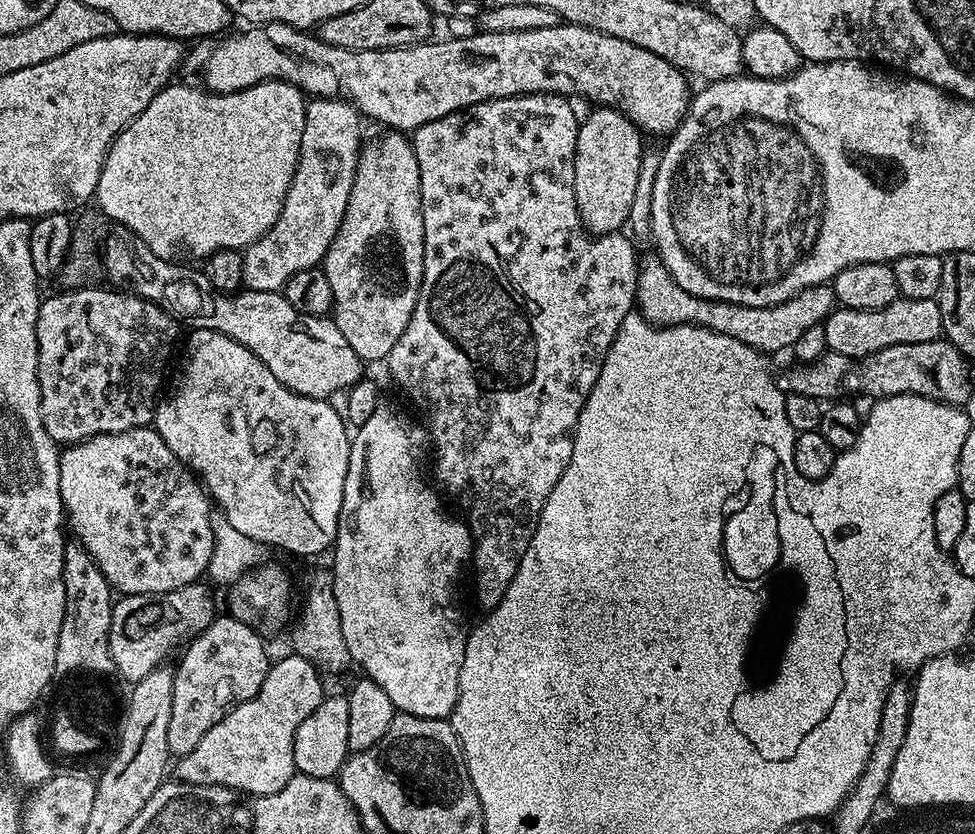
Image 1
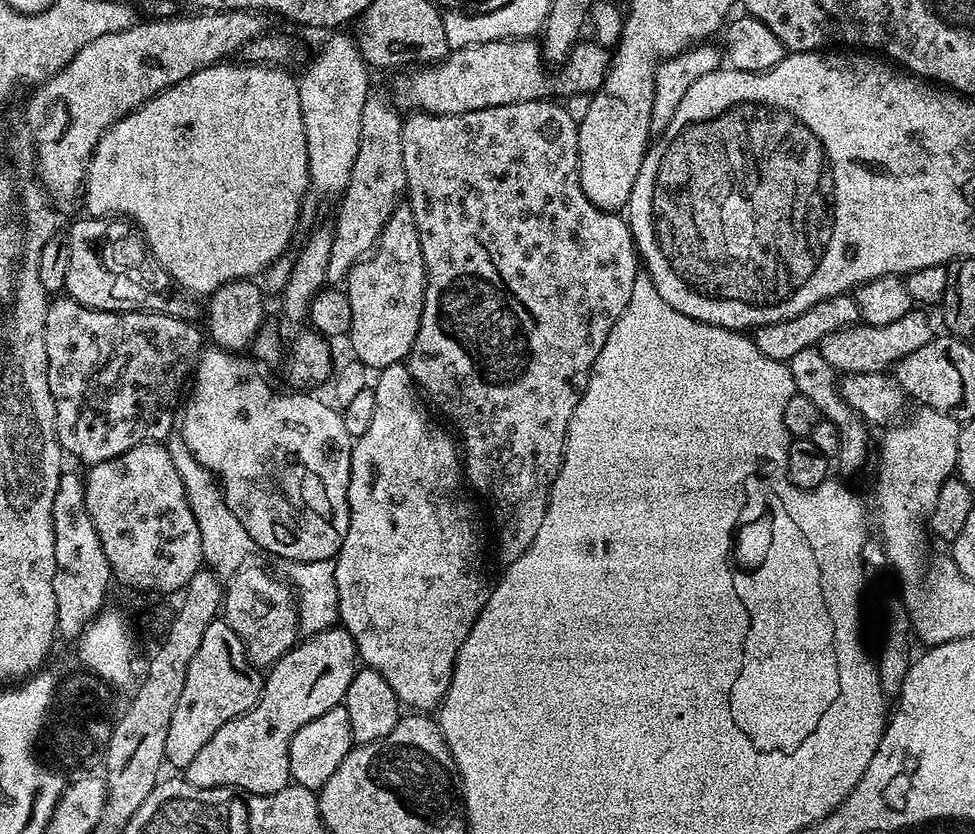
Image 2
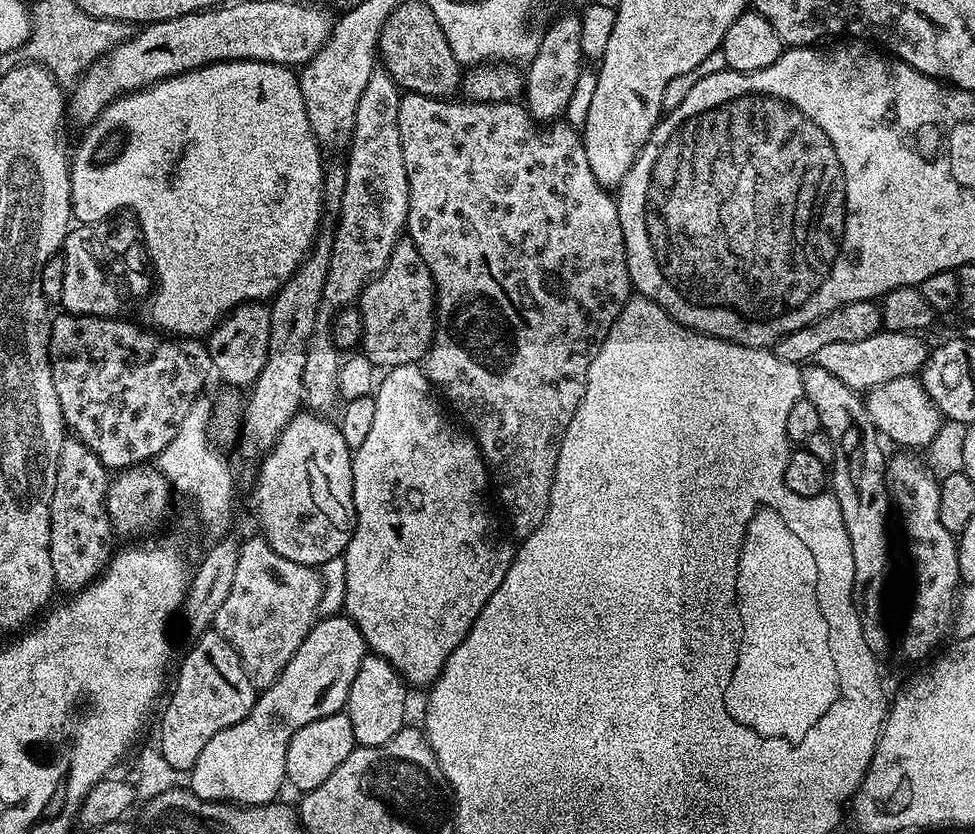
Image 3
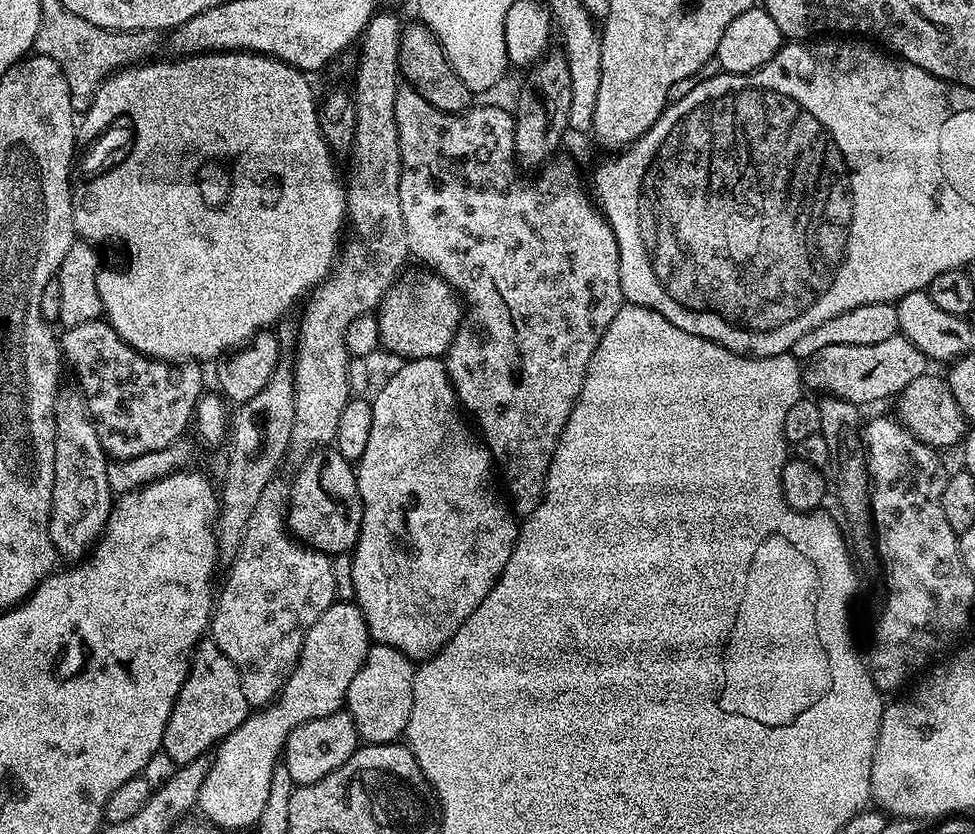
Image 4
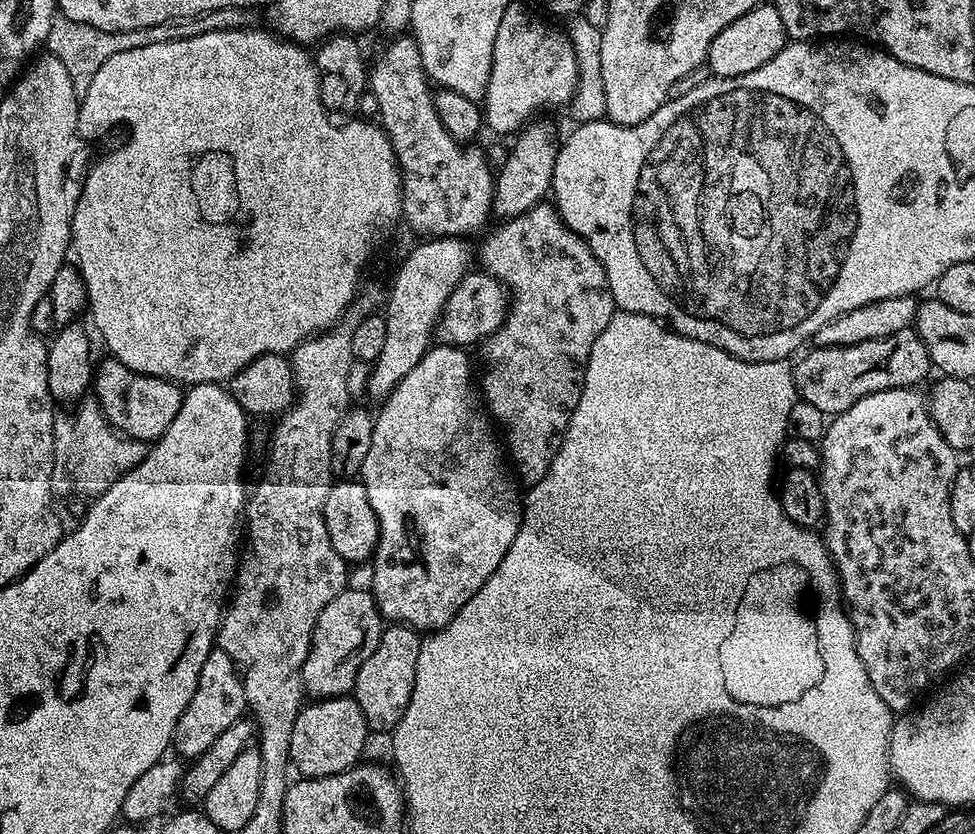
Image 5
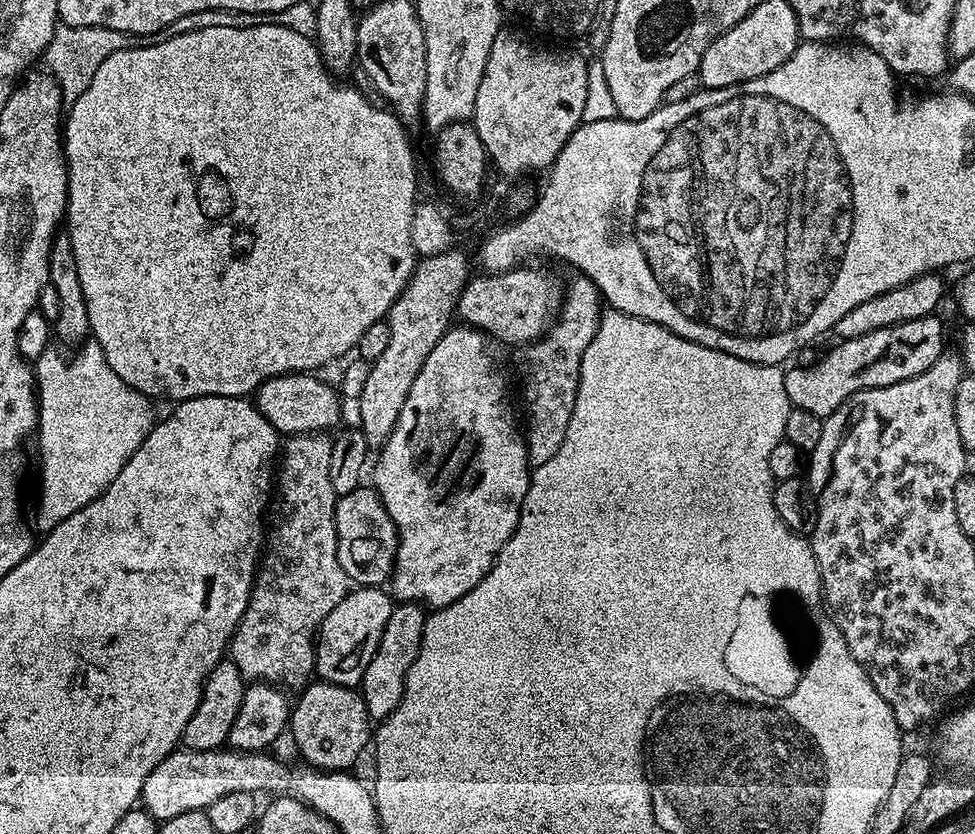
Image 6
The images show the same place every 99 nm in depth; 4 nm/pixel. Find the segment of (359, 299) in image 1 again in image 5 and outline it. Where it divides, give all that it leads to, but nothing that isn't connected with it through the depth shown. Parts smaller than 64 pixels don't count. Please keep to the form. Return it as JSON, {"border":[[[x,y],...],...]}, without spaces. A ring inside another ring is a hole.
{"border":[[[469,271],[468,275],[462,278],[462,282],[454,286],[454,294],[446,298],[446,306],[442,310],[440,321],[436,324],[435,339],[449,348],[467,349],[468,344],[479,345],[502,326],[505,316],[508,315],[509,299],[504,285],[499,284],[487,272]]]}

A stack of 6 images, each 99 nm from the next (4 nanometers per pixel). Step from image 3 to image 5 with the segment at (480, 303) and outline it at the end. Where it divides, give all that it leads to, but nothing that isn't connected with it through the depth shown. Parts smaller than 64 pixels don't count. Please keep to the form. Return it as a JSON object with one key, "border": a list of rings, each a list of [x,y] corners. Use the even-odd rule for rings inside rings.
{"border":[[[400,34],[392,40],[384,48],[384,53],[376,60],[376,65],[373,63],[370,68],[370,92],[371,95],[376,95],[376,108],[380,111],[378,117],[379,123],[384,129],[384,133],[388,135],[388,141],[392,144],[392,153],[396,155],[396,163],[400,169],[400,206],[402,209],[403,223],[408,223],[416,232],[421,232],[421,237],[424,238],[441,238],[443,236],[458,236],[461,238],[471,237],[471,232],[476,232],[484,223],[487,222],[488,216],[493,215],[492,210],[492,189],[494,185],[493,169],[488,169],[488,160],[484,157],[484,152],[480,148],[472,148],[476,146],[465,146],[463,143],[457,142],[454,137],[446,130],[446,126],[442,126],[442,122],[438,118],[438,110],[434,103],[433,93],[428,93],[430,89],[430,81],[428,75],[424,72],[422,66],[422,54],[418,50],[415,39],[408,34]],[[551,203],[536,204],[526,210],[526,214],[497,225],[478,248],[478,260],[484,263],[481,264],[483,271],[504,285],[510,299],[502,326],[478,348],[484,363],[482,400],[495,423],[504,427],[503,439],[515,475],[531,486],[548,476],[570,426],[570,418],[576,412],[578,398],[582,398],[584,368],[588,365],[590,350],[618,309],[606,282],[606,270],[602,270],[585,240],[564,225],[564,219]]]}

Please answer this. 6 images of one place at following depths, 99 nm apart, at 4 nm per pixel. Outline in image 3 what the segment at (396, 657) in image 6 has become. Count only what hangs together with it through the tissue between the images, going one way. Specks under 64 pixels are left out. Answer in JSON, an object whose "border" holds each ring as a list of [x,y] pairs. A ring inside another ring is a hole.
{"border":[[[375,654],[364,655],[358,666],[358,674],[354,674],[354,683],[350,685],[346,705],[350,726],[354,726],[354,738],[359,747],[382,746],[382,742],[390,742],[394,734],[406,727],[407,690],[404,677],[389,660]]]}

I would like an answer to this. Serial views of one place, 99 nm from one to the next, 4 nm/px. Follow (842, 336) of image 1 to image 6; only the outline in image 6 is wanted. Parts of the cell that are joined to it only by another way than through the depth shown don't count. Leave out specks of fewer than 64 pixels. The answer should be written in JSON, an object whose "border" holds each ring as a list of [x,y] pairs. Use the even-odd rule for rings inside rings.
{"border":[[[933,314],[914,318],[910,322],[862,334],[862,338],[840,340],[817,364],[808,364],[805,368],[789,367],[784,381],[792,407],[810,410],[810,414],[823,418],[838,410],[838,406],[856,392],[890,386],[930,370],[946,350],[944,324],[938,317]]]}

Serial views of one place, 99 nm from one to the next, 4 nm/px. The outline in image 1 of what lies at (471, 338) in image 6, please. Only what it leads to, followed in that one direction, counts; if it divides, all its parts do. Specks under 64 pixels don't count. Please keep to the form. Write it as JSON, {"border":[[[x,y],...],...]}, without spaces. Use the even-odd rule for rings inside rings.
{"border":[[[381,406],[378,410],[374,410],[373,416],[363,426],[355,429],[351,441],[346,486],[342,494],[342,510],[338,518],[336,543],[334,551],[331,553],[333,556],[332,565],[330,565],[334,598],[338,602],[338,614],[342,618],[342,638],[346,638],[346,650],[350,650],[352,664],[355,667],[360,667],[364,671],[361,673],[367,679],[382,686],[382,691],[390,697],[390,702],[395,706],[397,713],[405,712],[418,718],[448,720],[460,697],[462,658],[466,654],[470,631],[470,623],[468,624],[467,618],[464,617],[464,608],[458,604],[458,600],[460,598],[460,579],[466,576],[466,569],[472,558],[472,532],[463,519],[456,517],[455,520],[440,505],[441,493],[433,487],[430,480],[430,485],[428,485],[428,480],[424,477],[424,468],[420,463],[423,462],[424,455],[429,455],[430,437],[423,423],[415,424],[406,413],[399,412],[396,408]]]}

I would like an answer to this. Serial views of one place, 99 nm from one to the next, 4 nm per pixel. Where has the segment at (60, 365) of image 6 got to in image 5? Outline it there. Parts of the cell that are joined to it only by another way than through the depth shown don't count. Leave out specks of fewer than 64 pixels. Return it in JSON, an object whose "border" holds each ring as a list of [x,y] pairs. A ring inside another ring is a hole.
{"border":[[[84,398],[79,401],[78,407],[80,409],[73,416],[60,414],[56,417],[56,464],[52,468],[52,491],[57,497],[77,492],[80,496],[95,498],[114,486],[114,482],[121,480],[130,470],[134,470],[134,466],[141,464],[146,458],[149,445],[143,440],[132,440],[117,432],[105,420],[99,400]]]}

